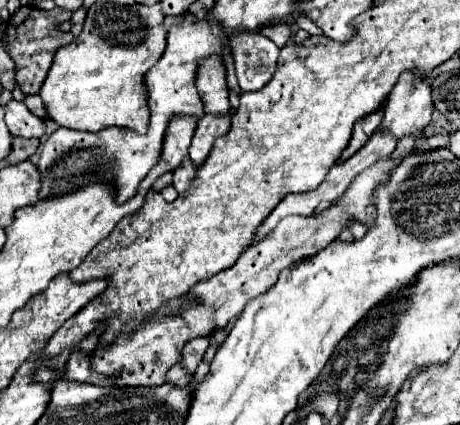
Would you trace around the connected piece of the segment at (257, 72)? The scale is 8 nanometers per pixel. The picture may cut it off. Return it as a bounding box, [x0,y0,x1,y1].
[232,32,280,92]

